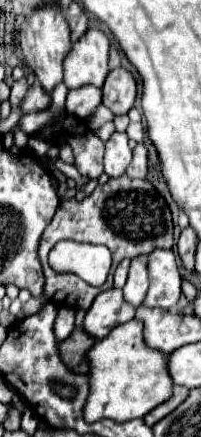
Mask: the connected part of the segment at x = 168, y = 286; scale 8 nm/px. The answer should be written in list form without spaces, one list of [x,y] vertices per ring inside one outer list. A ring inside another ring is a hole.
[[[173,250],[151,252],[147,262],[147,272],[149,272],[151,286],[143,306],[147,308],[159,306],[163,310],[173,308],[181,296],[181,276],[177,270]]]

